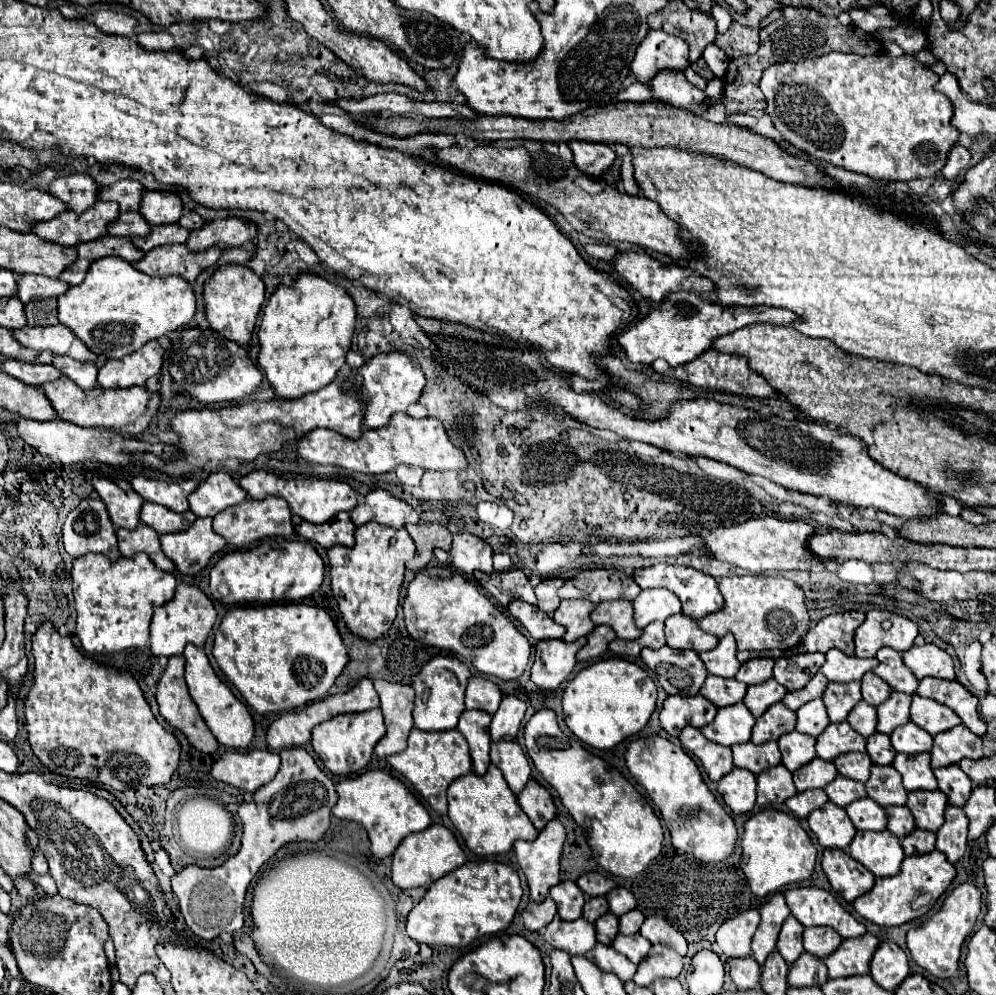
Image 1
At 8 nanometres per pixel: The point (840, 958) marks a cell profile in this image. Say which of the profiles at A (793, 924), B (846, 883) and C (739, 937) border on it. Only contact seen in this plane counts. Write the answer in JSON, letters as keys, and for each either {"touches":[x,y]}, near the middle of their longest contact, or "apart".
{"A":"apart","B":"apart","C":"apart"}

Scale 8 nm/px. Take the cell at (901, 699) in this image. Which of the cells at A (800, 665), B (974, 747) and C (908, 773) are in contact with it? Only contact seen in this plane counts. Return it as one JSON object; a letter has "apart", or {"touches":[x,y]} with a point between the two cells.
{"A":"apart","B":"apart","C":"apart"}

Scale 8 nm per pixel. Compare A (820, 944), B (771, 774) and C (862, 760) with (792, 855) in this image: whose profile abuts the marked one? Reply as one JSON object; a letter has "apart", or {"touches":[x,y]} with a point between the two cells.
{"A":"apart","B":{"touches":[769,806]},"C":"apart"}

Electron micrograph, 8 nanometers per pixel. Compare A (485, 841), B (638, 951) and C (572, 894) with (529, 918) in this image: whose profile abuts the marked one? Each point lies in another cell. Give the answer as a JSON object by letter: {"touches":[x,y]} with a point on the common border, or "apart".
{"A":"apart","B":"apart","C":{"touches":[554,903]}}

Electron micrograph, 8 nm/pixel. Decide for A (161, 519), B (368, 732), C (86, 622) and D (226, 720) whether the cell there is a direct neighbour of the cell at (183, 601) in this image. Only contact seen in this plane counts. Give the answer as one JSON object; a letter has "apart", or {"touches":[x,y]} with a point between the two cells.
{"A":"apart","B":"apart","C":{"touches":[156,608]},"D":{"touches":[191,644]}}

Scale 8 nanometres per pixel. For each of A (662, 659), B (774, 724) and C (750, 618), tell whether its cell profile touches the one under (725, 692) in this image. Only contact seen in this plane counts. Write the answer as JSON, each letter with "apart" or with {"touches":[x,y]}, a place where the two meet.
{"A":{"touches":[702,684]},"B":"apart","C":"apart"}

